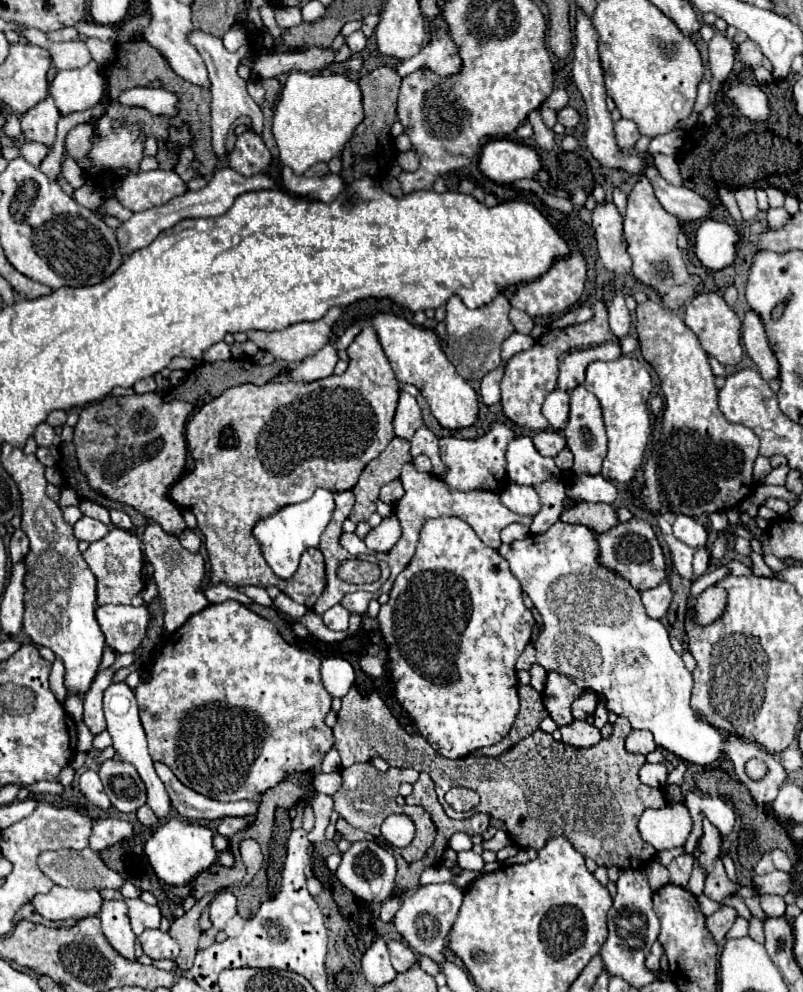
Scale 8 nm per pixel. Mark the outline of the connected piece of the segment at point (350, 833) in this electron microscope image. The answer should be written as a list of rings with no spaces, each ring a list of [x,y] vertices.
[[[338,818],[338,822],[336,822],[336,830],[346,838],[346,840],[350,840],[350,842],[358,842],[358,840],[366,840],[368,838],[368,834],[366,832],[360,832],[358,828],[352,828],[346,820],[342,820],[342,818]]]

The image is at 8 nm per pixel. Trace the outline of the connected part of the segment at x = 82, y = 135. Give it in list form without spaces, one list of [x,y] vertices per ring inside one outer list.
[[[78,124],[76,128],[72,128],[66,136],[66,156],[70,156],[76,162],[84,160],[90,154],[92,136],[94,128],[90,124]]]

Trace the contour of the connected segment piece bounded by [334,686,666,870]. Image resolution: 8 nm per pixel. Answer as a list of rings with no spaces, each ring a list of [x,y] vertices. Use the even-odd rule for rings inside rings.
[[[352,686],[342,698],[338,724],[334,726],[334,748],[344,768],[354,762],[370,762],[378,754],[390,766],[428,772],[436,784],[440,804],[446,814],[456,820],[468,818],[470,814],[456,812],[446,804],[444,794],[454,786],[478,792],[480,804],[474,812],[488,812],[500,818],[506,824],[508,836],[520,848],[540,850],[548,840],[562,836],[570,840],[584,858],[592,858],[598,866],[618,866],[624,870],[642,868],[642,864],[656,854],[656,850],[642,840],[638,818],[644,808],[666,806],[660,788],[650,788],[638,780],[638,770],[646,758],[642,754],[630,754],[624,748],[630,730],[630,722],[618,718],[612,736],[590,748],[572,748],[564,742],[556,742],[552,734],[536,730],[502,756],[450,760],[440,756],[420,734],[408,734],[376,692],[362,694]]]

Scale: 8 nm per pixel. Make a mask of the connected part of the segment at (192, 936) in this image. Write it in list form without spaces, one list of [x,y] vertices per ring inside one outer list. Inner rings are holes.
[[[208,893],[206,896],[202,896],[182,918],[176,918],[168,930],[170,936],[180,944],[180,956],[176,958],[176,966],[184,972],[192,968],[194,956],[198,952],[198,938],[200,938],[198,920],[200,920],[200,914],[215,895],[215,893]]]

